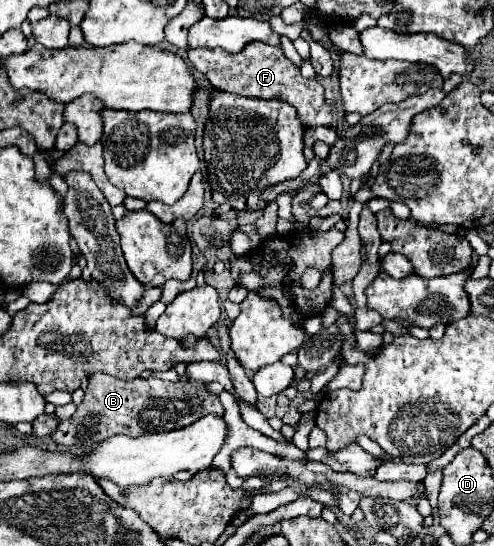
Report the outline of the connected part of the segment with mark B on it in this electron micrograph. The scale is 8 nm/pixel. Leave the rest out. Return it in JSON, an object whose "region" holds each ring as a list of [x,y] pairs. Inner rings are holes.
{"region":[[[96,372],[90,378],[82,404],[76,408],[74,416],[60,422],[52,432],[52,440],[60,446],[74,450],[92,450],[102,440],[126,434],[144,436],[154,432],[168,432],[184,428],[206,414],[222,414],[222,404],[216,394],[210,394],[206,384],[200,380],[190,382],[164,382],[158,378],[134,378],[118,380],[108,374]]]}

